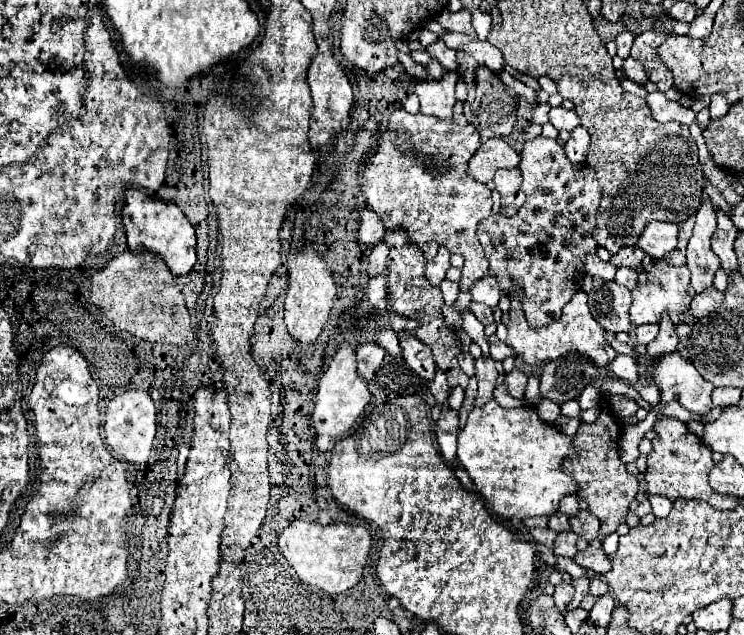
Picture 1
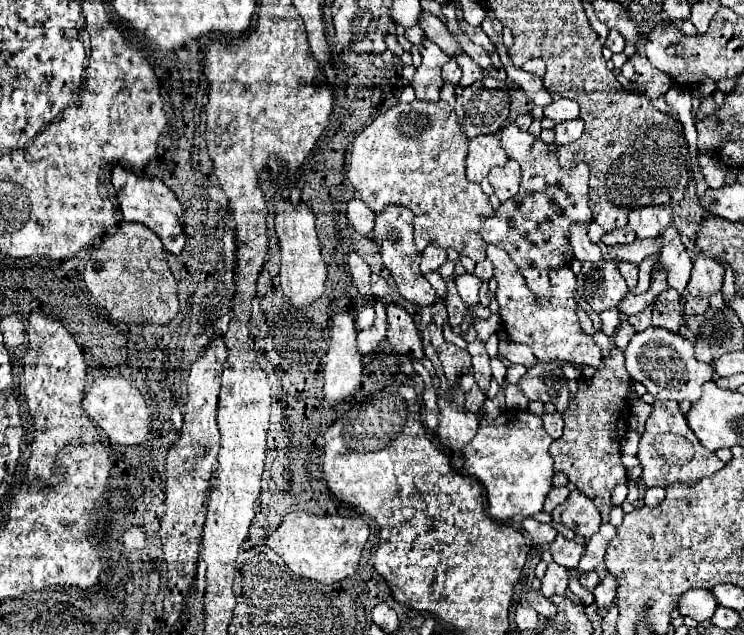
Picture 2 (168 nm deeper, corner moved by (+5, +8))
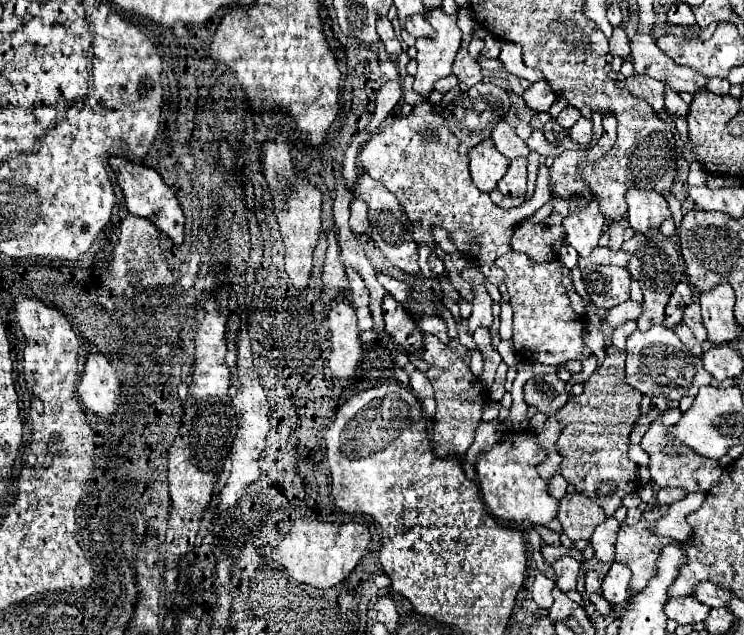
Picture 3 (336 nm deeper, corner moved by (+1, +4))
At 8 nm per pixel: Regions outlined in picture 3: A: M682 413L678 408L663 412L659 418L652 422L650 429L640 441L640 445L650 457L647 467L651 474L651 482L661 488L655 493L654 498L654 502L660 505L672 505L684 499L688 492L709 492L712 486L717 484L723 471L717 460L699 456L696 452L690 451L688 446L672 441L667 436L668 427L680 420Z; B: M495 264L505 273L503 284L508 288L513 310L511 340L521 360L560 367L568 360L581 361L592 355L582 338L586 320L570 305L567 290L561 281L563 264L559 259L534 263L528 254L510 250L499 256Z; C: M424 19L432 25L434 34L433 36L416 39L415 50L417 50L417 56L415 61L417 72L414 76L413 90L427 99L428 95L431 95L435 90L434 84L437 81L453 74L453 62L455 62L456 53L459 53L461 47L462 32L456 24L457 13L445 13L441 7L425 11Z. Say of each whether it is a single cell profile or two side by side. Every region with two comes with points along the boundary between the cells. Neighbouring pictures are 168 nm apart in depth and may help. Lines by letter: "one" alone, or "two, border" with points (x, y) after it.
A: two, border (661, 489), (665, 486), (678, 486), (688, 491)
B: one
C: one

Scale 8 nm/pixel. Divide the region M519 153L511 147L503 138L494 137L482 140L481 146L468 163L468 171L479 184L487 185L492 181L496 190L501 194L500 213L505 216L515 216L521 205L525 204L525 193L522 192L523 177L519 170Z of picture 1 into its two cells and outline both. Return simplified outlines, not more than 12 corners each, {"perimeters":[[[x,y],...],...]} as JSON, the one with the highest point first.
{"perimeters":[[[488,138],[468,171],[487,185],[497,170],[518,167],[519,153],[503,138]],[[519,167],[497,170],[500,213],[515,216],[526,199]]]}

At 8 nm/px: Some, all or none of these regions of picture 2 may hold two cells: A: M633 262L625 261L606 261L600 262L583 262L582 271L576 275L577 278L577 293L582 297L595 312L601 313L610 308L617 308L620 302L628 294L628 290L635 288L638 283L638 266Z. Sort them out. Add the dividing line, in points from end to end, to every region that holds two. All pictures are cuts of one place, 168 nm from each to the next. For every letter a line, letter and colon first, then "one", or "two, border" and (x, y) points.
A: two, border (617, 262), (616, 267), (629, 288)

